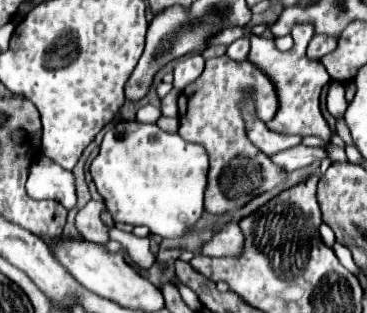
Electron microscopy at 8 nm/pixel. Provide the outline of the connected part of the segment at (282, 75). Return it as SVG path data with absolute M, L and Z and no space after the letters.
M297 23L291 31L293 35L293 49L281 53L275 49L271 39L265 37L257 37L257 35L249 35L251 37L251 53L249 53L249 61L253 61L259 69L263 69L275 83L277 87L277 95L279 95L279 111L275 115L273 121L267 123L269 129L277 131L277 133L285 133L285 135L315 135L323 141L331 139L331 129L327 125L327 121L321 115L319 109L319 95L321 89L329 83L329 75L327 69L317 63L317 61L309 61L305 57L305 49L311 41L311 37L315 35L315 25L313 23Z

